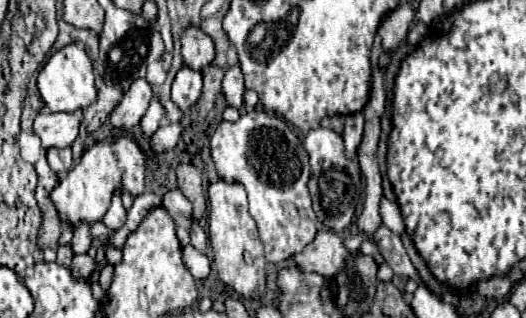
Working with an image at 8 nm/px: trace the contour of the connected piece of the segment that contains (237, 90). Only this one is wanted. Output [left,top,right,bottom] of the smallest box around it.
[223,65,245,109]

